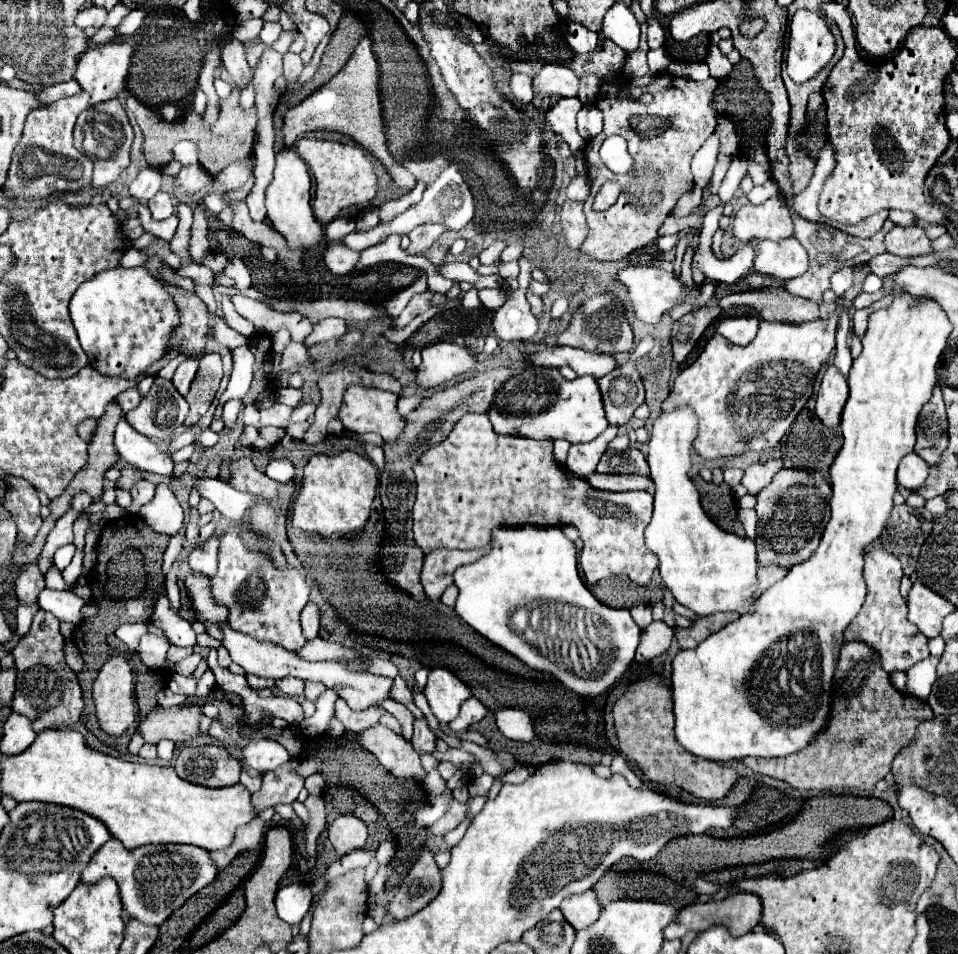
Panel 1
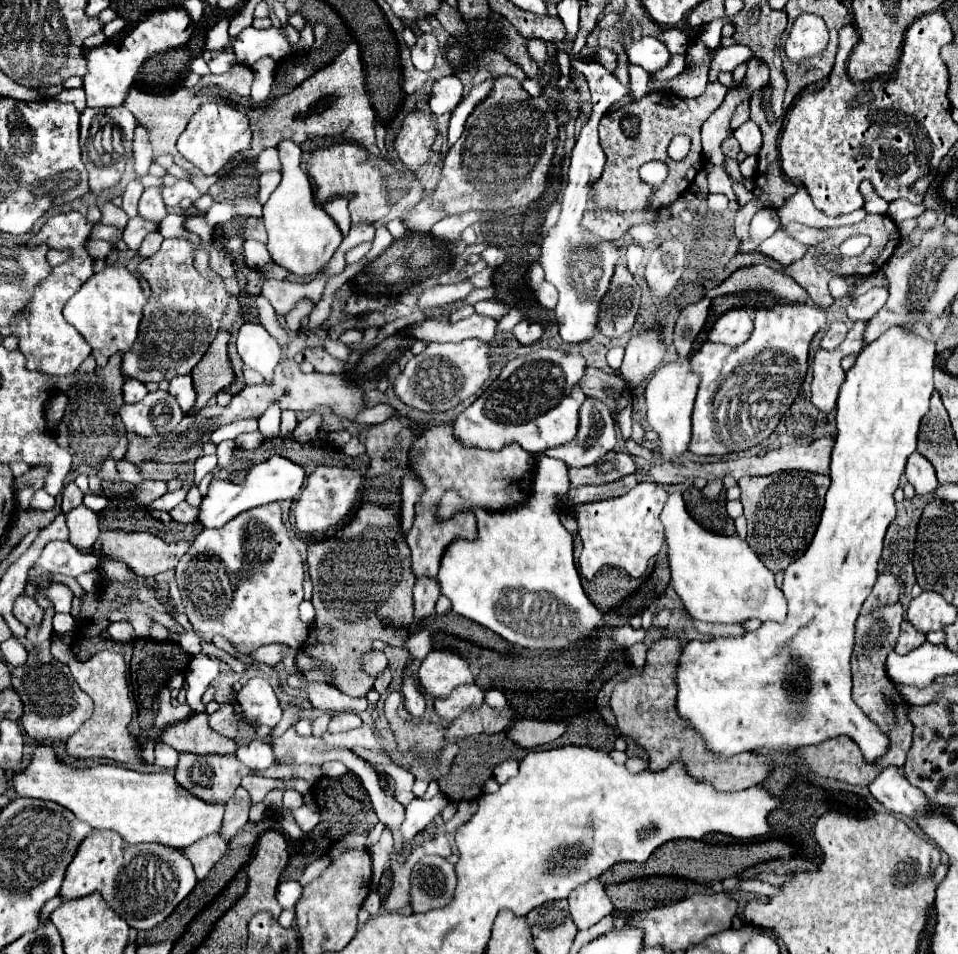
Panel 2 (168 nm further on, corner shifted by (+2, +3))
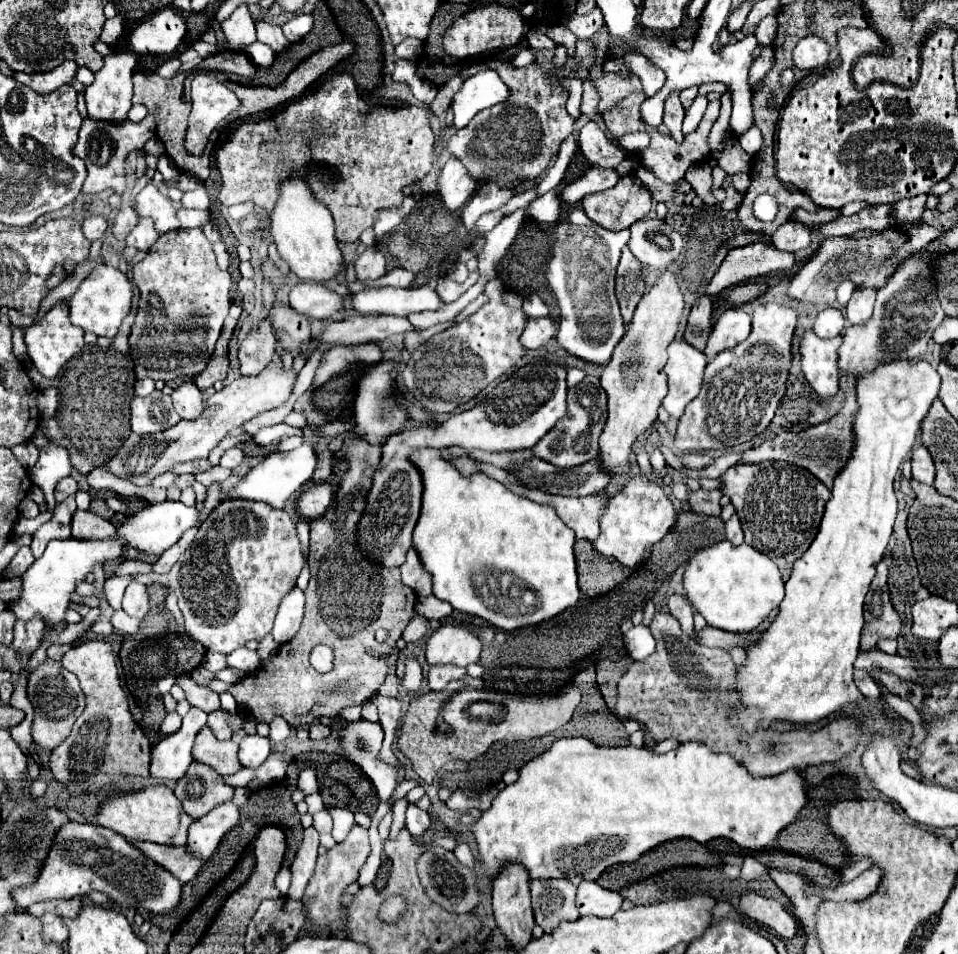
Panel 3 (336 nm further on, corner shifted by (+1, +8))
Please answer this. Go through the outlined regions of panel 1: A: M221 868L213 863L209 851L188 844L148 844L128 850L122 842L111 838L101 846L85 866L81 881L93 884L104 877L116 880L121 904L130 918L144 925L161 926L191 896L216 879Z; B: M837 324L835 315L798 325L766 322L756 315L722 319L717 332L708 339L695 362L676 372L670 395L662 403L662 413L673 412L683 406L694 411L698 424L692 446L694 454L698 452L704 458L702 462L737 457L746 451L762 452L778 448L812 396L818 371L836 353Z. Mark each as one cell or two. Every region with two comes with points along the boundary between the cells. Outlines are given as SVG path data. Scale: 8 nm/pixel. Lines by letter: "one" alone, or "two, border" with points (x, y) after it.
A: one
B: two, border (761, 320), (757, 334), (746, 345), (737, 345), (720, 333), (716, 333)

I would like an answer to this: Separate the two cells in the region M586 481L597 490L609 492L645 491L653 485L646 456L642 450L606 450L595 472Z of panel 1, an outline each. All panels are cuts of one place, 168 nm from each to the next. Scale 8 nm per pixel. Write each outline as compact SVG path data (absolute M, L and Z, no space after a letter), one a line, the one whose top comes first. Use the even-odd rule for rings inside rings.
M630 447L627 450L606 450L596 467L597 473L636 474L650 477L650 469L642 450Z
M591 472L586 481L597 490L609 492L645 491L653 485L652 477L636 474L604 474Z

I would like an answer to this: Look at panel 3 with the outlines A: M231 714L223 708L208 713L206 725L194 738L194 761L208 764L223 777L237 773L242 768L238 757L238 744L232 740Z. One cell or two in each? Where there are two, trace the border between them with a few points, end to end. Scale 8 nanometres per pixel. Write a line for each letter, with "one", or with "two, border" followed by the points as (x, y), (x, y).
A: two, border (206, 725), (210, 727), (217, 738), (231, 739)

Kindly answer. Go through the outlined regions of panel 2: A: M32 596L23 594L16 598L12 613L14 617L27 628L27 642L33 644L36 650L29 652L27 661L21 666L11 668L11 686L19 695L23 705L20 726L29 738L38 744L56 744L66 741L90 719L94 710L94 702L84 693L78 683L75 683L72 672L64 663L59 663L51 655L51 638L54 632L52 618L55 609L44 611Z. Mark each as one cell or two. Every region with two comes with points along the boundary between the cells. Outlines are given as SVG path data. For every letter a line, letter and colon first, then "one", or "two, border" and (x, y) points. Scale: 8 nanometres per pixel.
A: two, border (45, 611), (39, 623), (27, 628)

